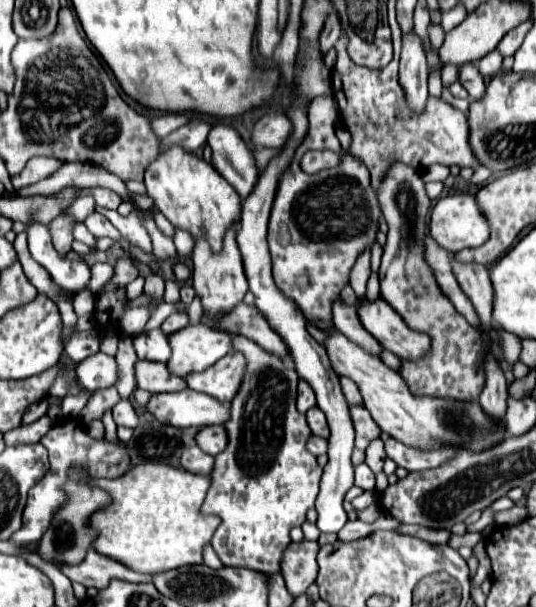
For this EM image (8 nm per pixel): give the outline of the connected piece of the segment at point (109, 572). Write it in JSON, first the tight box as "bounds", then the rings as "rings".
{"bounds":[60,549,152,589],"rings":[[[88,549],[86,557],[80,563],[76,563],[76,565],[60,565],[60,569],[70,581],[78,581],[84,587],[96,587],[96,589],[104,589],[110,583],[110,579],[152,581],[150,575],[136,573],[136,571],[124,567],[122,563],[112,561],[112,559],[96,553],[94,549]]]}

